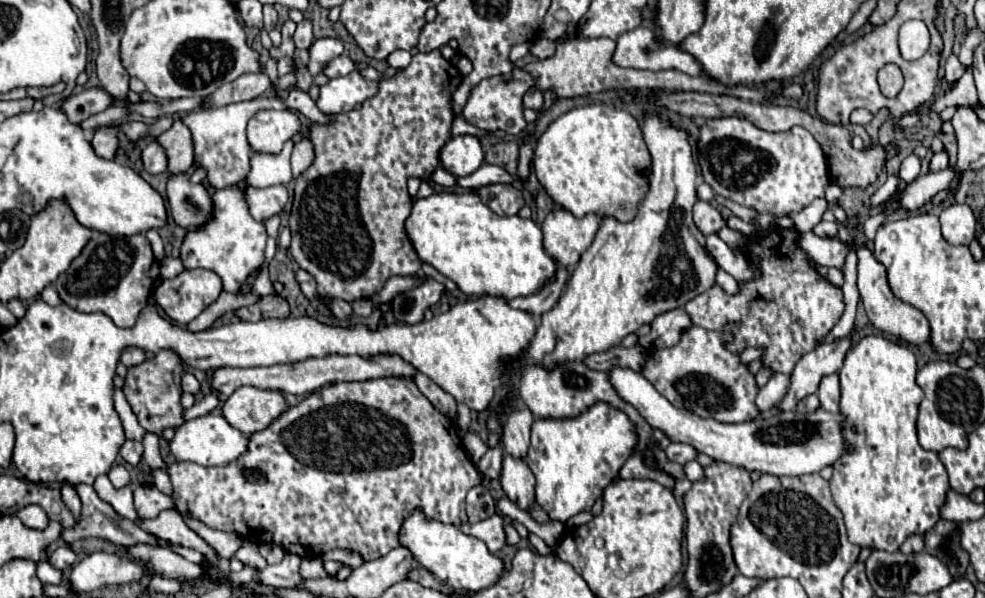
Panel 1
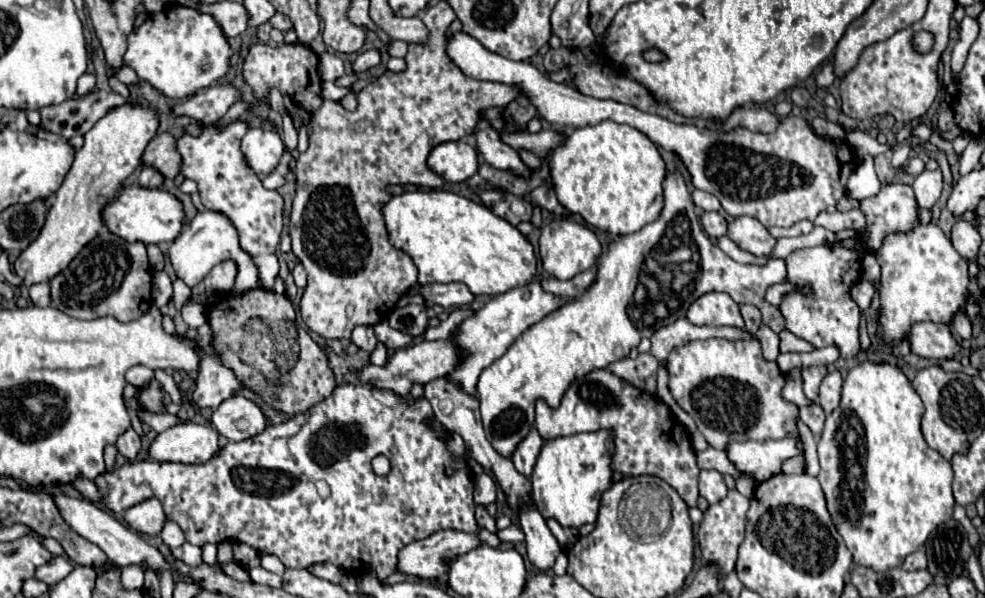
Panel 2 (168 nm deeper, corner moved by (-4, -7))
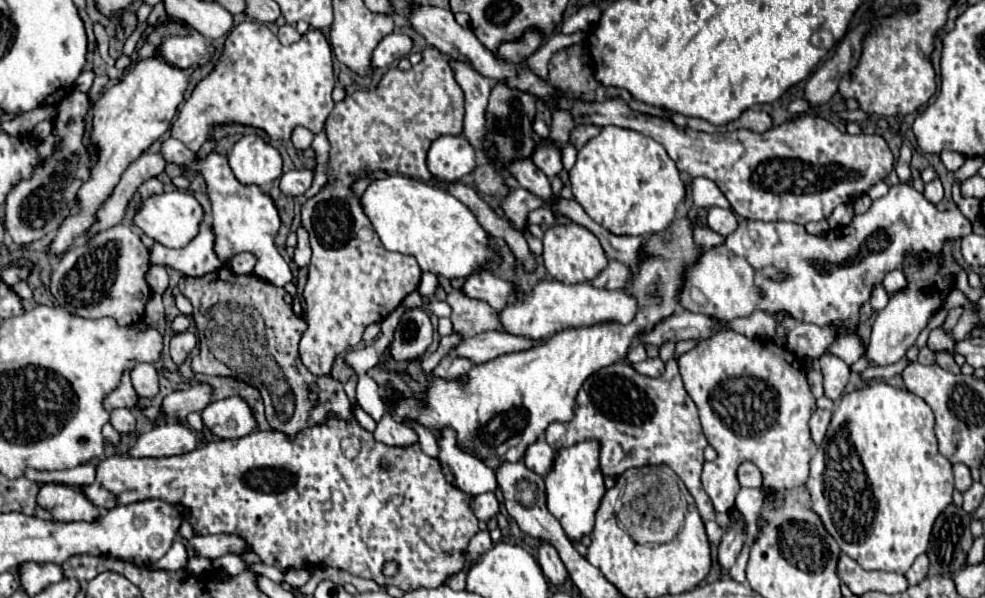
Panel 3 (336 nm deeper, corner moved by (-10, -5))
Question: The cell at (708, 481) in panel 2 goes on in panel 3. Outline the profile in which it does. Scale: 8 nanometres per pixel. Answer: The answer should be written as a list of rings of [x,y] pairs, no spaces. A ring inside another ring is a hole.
[[[719,332],[713,338],[701,340],[697,348],[685,352],[679,358],[679,370],[687,394],[693,398],[695,406],[699,408],[703,434],[719,454],[717,460],[705,462],[701,476],[703,488],[709,494],[717,512],[733,510],[735,496],[739,492],[735,470],[743,460],[751,460],[761,470],[767,492],[785,490],[807,482],[809,460],[817,452],[817,446],[811,440],[807,424],[817,406],[803,372],[803,364],[795,358],[793,352],[789,352],[787,348],[777,348],[769,340],[759,340],[759,338],[749,340],[735,332]]]

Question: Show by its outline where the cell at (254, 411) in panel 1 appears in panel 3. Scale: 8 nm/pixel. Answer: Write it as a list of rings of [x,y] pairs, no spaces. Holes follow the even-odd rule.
[[[241,396],[211,402],[201,412],[203,424],[219,438],[243,438],[257,428],[253,410]]]

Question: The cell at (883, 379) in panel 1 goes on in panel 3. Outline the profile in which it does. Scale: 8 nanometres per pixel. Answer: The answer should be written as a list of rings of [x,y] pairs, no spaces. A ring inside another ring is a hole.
[[[877,382],[877,384],[867,384],[859,390],[853,390],[849,394],[845,394],[839,404],[833,410],[833,418],[829,424],[829,430],[825,434],[825,442],[821,442],[817,454],[811,460],[811,474],[807,480],[807,488],[811,492],[811,500],[813,500],[813,510],[821,516],[825,528],[829,530],[829,534],[839,542],[843,554],[851,556],[855,562],[859,562],[865,570],[885,570],[885,572],[897,572],[897,574],[905,574],[911,564],[915,562],[915,558],[919,554],[923,554],[929,546],[929,538],[931,538],[931,528],[937,520],[937,516],[941,514],[941,510],[945,510],[945,506],[949,506],[953,502],[953,466],[951,462],[939,452],[937,448],[937,438],[933,434],[933,412],[927,406],[927,402],[923,398],[917,398],[913,392],[905,390],[905,388],[893,388],[887,382]]]

